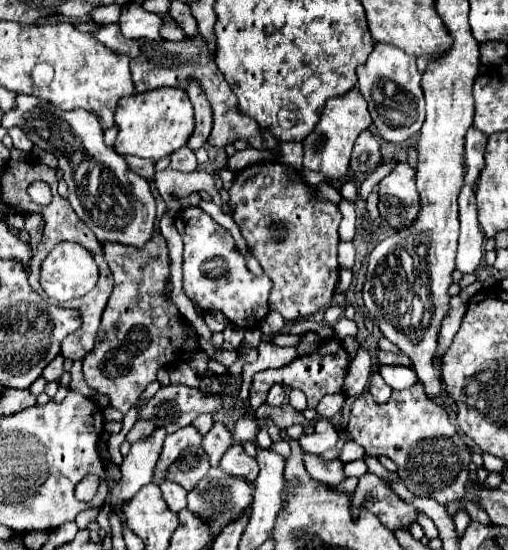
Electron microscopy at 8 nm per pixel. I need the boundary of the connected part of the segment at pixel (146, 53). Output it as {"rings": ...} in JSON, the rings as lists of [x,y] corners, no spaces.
{"rings":[[[103,25],[97,33],[93,33],[97,41],[107,45],[111,51],[119,55],[127,55],[131,59],[131,75],[135,81],[137,93],[145,93],[151,89],[159,87],[177,87],[177,89],[187,89],[189,79],[195,79],[207,101],[211,103],[213,109],[213,129],[207,139],[209,145],[213,147],[225,147],[235,143],[237,139],[249,141],[253,149],[277,149],[281,143],[279,139],[267,129],[267,137],[257,125],[257,121],[251,121],[251,117],[243,117],[237,109],[235,95],[231,93],[229,83],[225,77],[219,73],[215,65],[215,55],[211,55],[207,47],[207,39],[201,37],[199,33],[195,37],[185,37],[183,41],[167,41],[167,39],[157,39],[157,41],[127,41],[125,37],[119,37],[119,27],[117,25]]]}

